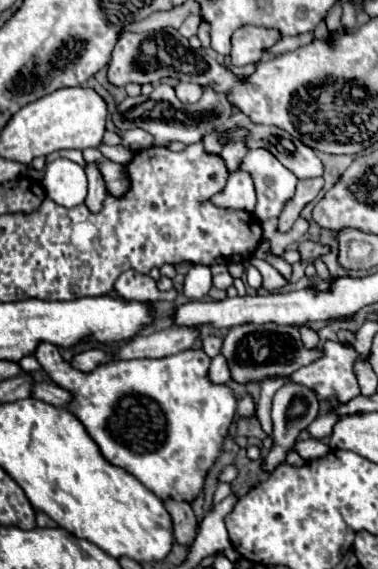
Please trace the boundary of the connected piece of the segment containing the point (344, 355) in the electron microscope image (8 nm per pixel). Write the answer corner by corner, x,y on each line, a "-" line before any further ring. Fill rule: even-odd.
327,341
323,353
323,359
299,369
289,381
315,389
321,401
345,403
359,395
359,385
353,375
353,361
357,357
355,349
339,341

